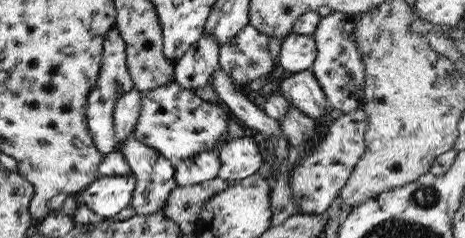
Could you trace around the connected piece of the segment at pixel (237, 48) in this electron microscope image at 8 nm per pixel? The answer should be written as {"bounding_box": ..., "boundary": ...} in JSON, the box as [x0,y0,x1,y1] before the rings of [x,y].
{"bounding_box":[219,24,272,85],"boundary":[[[247,24],[229,41],[219,46],[219,67],[234,85],[249,83],[272,72],[272,58],[267,45],[268,36]]]}

